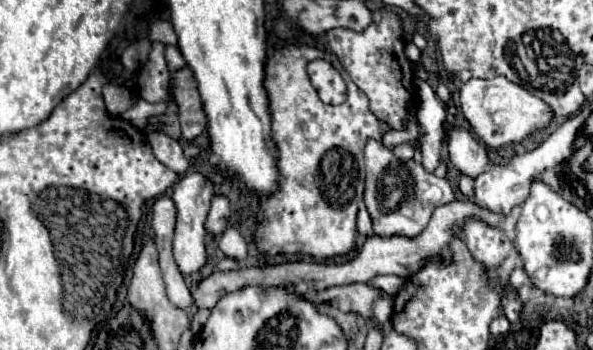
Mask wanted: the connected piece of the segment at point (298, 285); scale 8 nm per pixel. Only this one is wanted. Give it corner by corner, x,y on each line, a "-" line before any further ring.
452,201
448,205
442,205
434,209
430,223
416,235
416,237
402,237
402,235
392,235
392,237
380,237
380,235
370,235
364,241
362,251
354,261
342,263
342,265
326,265
326,263
304,263
304,261
294,261
294,263
284,263
276,267
248,267
248,269
236,269
236,271
216,271
210,277
202,279
196,291
192,291
194,305
198,309
212,309
220,297
234,293
242,287
248,285
258,285
258,287
286,287
296,295
316,295
332,285
348,285
348,283
366,283
374,275
398,275
402,279
412,277
428,259
446,259
450,255
448,243
450,237
458,231
458,227
464,225
464,219
468,217
478,217
486,221
488,225
496,225
498,221
504,219
504,215
494,215
488,209
482,209
470,201

